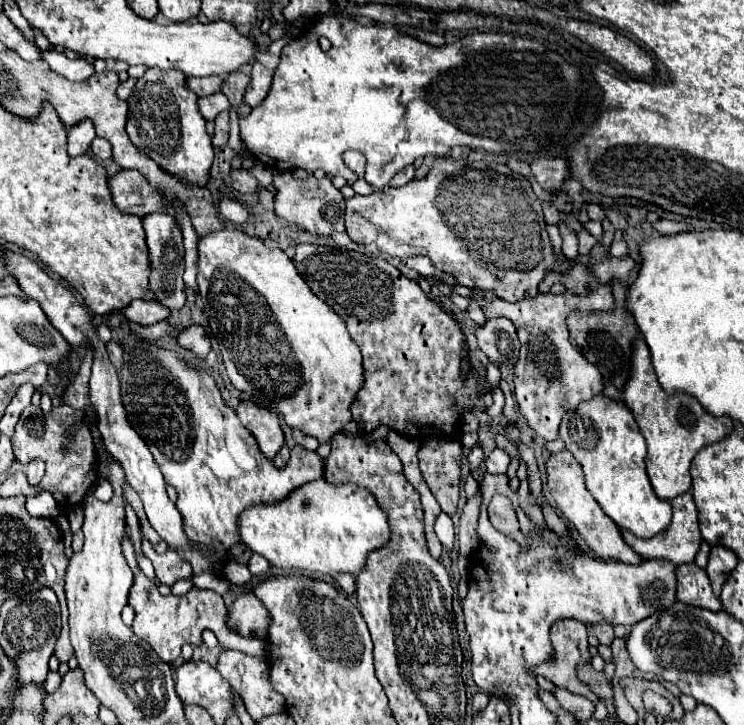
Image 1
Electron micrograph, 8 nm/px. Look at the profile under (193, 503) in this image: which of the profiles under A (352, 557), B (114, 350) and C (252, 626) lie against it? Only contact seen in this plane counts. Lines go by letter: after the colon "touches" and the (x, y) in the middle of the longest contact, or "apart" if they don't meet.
A: touches (271, 504)
B: touches (122, 357)
C: apart

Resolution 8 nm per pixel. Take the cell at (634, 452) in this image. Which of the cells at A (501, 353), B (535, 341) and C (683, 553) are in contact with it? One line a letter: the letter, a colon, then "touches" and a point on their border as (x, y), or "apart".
A: apart
B: touches (574, 409)
C: touches (654, 534)

